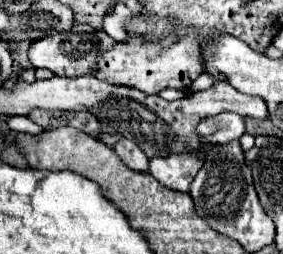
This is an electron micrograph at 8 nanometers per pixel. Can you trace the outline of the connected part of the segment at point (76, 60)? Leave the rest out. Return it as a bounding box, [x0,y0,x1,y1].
[28,24,116,76]

